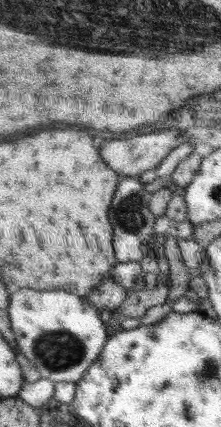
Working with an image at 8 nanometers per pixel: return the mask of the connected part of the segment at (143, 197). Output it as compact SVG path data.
M130 176L130 179L120 179L116 187L114 201L110 205L110 223L114 227L114 251L118 262L140 262L144 257L142 245L146 241L154 241L153 227L156 218L148 209L152 193L145 189L138 176Z

